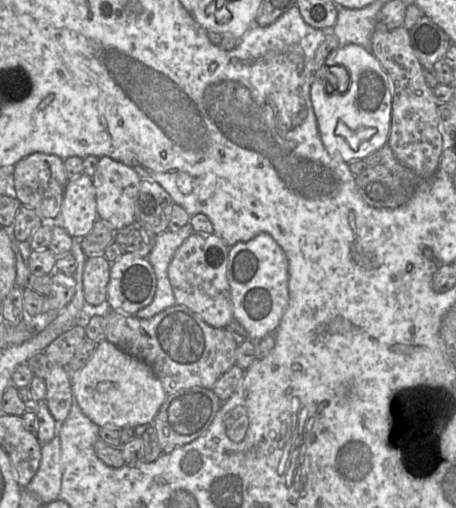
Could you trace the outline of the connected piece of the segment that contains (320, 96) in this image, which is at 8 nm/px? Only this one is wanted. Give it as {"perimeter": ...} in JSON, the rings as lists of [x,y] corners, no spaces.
{"perimeter":[[[348,44],[339,46],[330,53],[325,65],[337,69],[337,78],[332,87],[326,87],[323,78],[315,77],[311,90],[310,101],[317,121],[320,138],[326,150],[334,157],[338,157],[347,164],[352,160],[363,160],[387,143],[391,125],[392,91],[387,73],[379,61],[360,45]]]}

